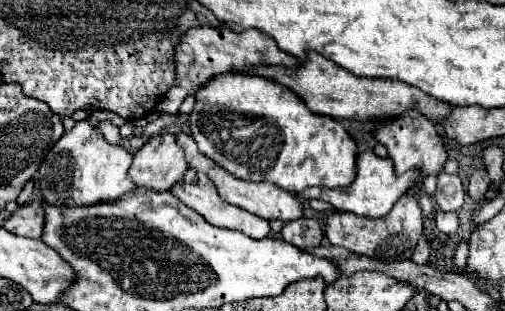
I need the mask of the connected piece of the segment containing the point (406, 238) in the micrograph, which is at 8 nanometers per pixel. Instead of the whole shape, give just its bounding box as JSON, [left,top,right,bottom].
[325,194,423,262]

